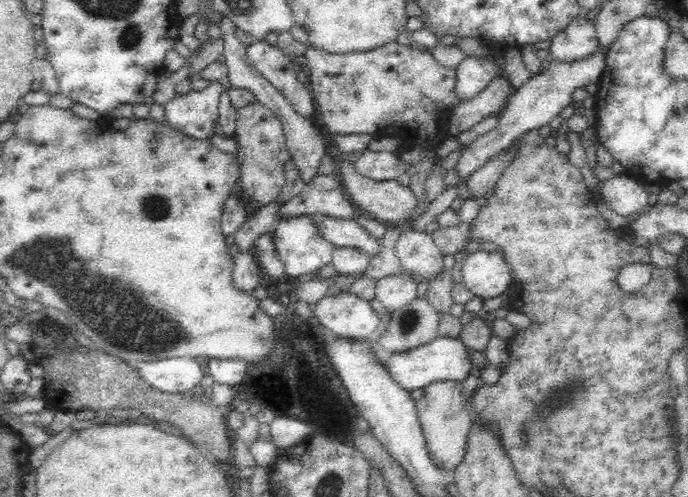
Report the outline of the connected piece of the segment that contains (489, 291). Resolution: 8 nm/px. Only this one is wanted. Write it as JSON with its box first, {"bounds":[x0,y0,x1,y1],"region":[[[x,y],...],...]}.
{"bounds":[462,249,513,299],"region":[[[483,249],[466,256],[463,260],[462,284],[473,297],[493,299],[509,290],[513,271],[500,250],[486,252]]]}

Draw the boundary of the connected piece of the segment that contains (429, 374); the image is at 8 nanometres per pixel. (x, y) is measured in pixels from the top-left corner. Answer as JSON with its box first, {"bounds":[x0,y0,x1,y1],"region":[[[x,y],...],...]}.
{"bounds":[382,337,472,392],"region":[[[437,337],[435,340],[432,340],[432,342],[422,344],[422,346],[418,346],[418,348],[408,350],[408,352],[400,352],[392,355],[383,353],[382,357],[382,363],[384,363],[386,369],[390,371],[394,382],[409,392],[418,388],[424,388],[426,385],[440,380],[462,381],[468,374],[470,375],[470,370],[472,370],[469,349],[458,337]]]}

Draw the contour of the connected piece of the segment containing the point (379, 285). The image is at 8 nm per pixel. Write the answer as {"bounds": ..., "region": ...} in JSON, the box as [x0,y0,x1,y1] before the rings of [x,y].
{"bounds":[376,273,417,313],"region":[[[411,273],[394,274],[380,278],[376,282],[376,300],[386,307],[389,313],[405,307],[417,298],[417,284]]]}

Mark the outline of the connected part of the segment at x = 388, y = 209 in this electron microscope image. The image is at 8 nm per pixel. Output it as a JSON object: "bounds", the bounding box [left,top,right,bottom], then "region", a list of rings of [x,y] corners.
{"bounds":[338,158,417,223],"region":[[[339,158],[338,165],[342,175],[342,185],[346,189],[346,196],[356,206],[358,212],[383,223],[388,220],[390,222],[408,220],[412,217],[417,202],[416,195],[412,193],[410,187],[398,183],[398,179],[378,181],[362,176],[354,170],[353,164]]]}

